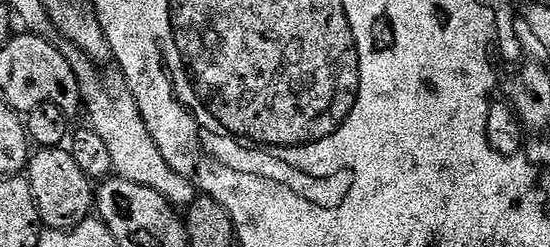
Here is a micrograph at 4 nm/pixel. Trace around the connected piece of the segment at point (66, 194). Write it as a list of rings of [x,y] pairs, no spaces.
[[[62,147],[36,149],[25,170],[40,223],[52,231],[63,231],[84,219],[93,206],[93,188],[81,174],[68,149]]]

